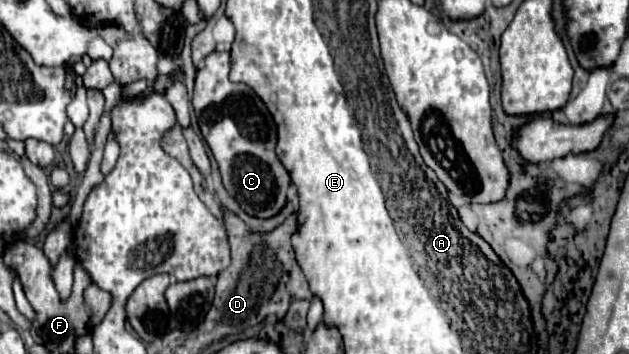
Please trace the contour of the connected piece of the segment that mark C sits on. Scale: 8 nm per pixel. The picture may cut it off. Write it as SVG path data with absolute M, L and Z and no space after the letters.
M220 51L210 53L206 57L204 69L200 69L196 75L192 105L194 105L198 123L200 123L200 131L220 167L220 175L222 175L222 183L226 191L240 203L244 213L252 217L260 217L260 219L270 219L284 209L286 191L290 187L290 175L274 151L276 149L276 125L274 125L270 111L262 103L262 99L248 85L232 83L228 79L228 73L230 73L230 53L220 53Z

